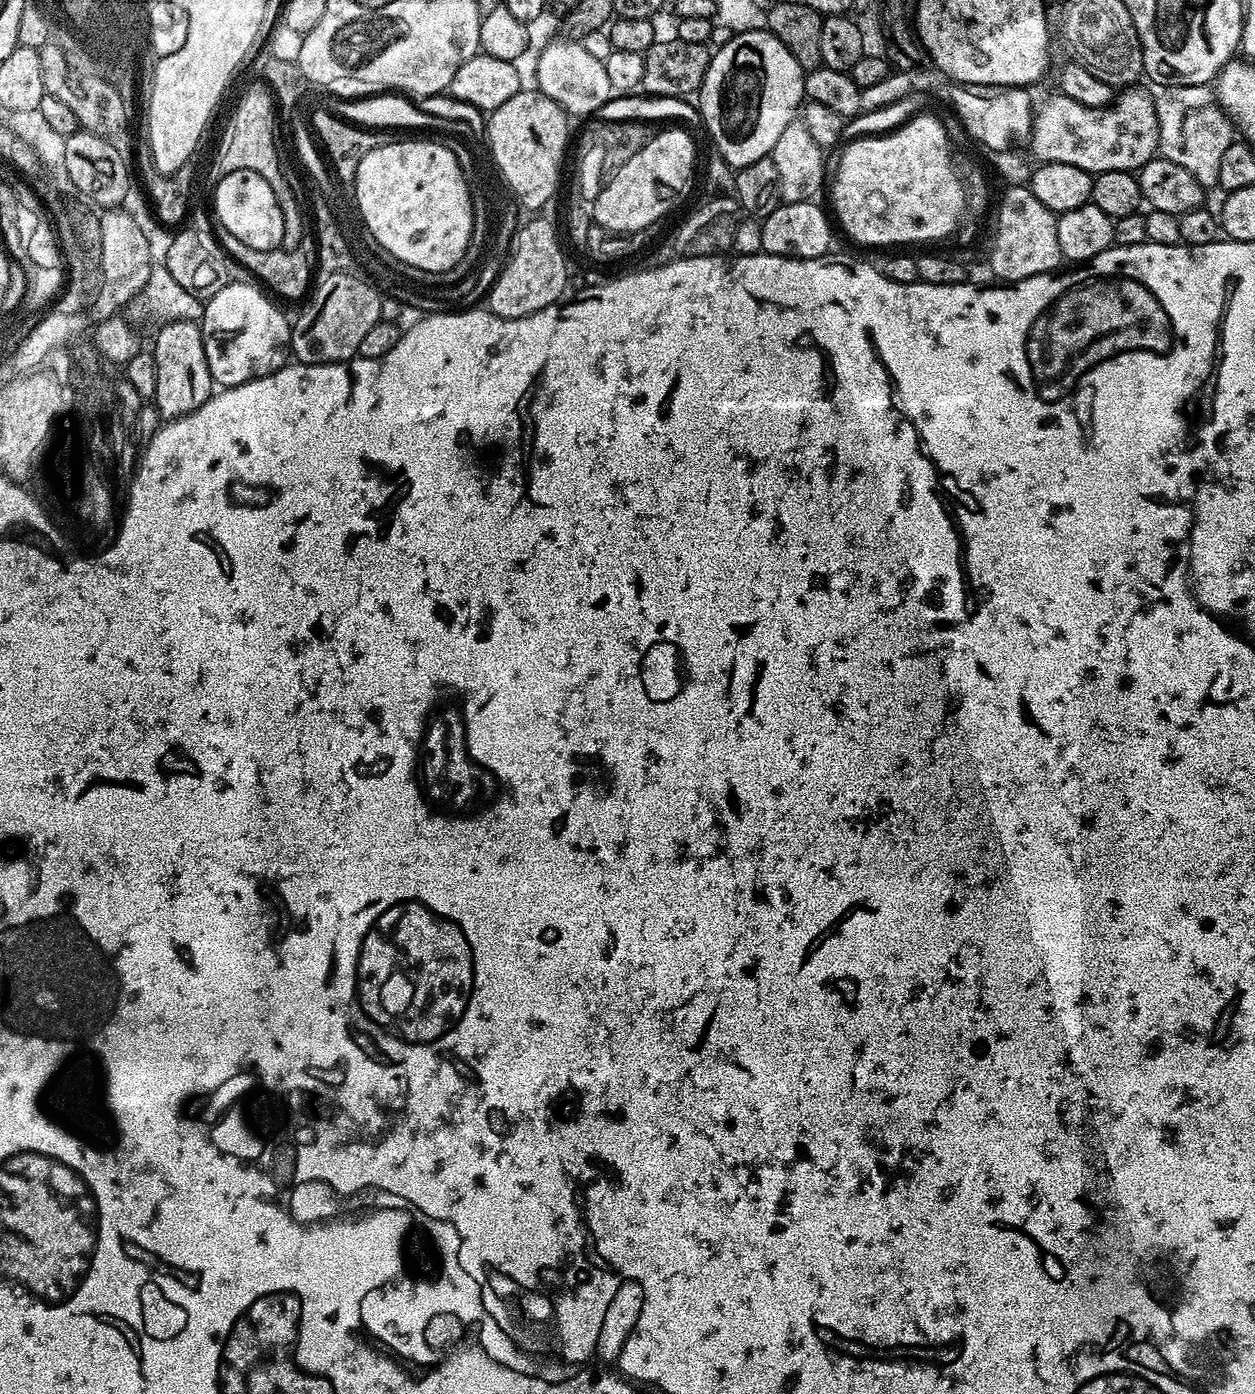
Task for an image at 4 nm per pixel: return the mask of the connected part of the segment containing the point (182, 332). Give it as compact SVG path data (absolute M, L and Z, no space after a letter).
M179 320L164 324L155 333L156 345L150 348L158 366L158 390L154 407L164 415L165 421L177 420L180 416L198 410L212 395L214 381L206 366L204 339L199 323L195 320Z

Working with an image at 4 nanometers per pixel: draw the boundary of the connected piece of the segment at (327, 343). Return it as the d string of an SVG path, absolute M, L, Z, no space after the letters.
M330 273L323 277L320 285L317 283L307 297L308 305L297 314L291 325L292 343L290 352L302 364L343 364L353 359L362 346L362 338L376 325L380 317L381 293L367 279L342 273Z

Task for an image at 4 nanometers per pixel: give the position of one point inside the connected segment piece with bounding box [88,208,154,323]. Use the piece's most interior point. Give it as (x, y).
(126, 267)

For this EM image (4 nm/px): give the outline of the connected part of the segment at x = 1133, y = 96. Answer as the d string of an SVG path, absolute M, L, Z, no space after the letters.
M1129 86L1119 93L1111 103L1100 108L1091 108L1063 94L1055 94L1044 105L1039 105L1032 121L1030 147L1036 151L1037 161L1070 162L1070 166L1078 166L1091 172L1106 170L1122 170L1135 173L1147 160L1157 155L1160 146L1158 130L1158 114L1156 113L1156 97L1141 86Z

